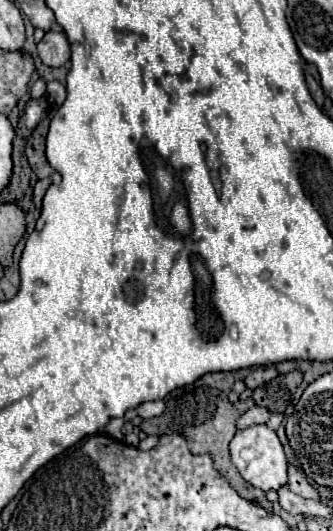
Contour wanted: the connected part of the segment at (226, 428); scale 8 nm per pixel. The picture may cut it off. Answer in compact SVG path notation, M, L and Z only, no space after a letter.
M184 386L184 388L178 388L174 392L170 392L166 396L166 412L158 418L152 418L152 420L142 420L140 424L140 430L146 432L146 434L172 434L172 432L178 432L186 438L188 442L188 448L192 454L210 454L212 460L214 460L214 466L216 470L230 482L230 486L246 500L250 502L258 502L260 506L268 508L270 510L270 502L266 500L264 492L250 486L236 470L236 466L232 464L230 460L230 440L234 438L236 434L236 420L240 418L240 414L244 414L250 406L252 406L252 398L248 398L246 402L238 402L238 404L232 404L228 400L228 396L216 388L210 388L210 386Z

